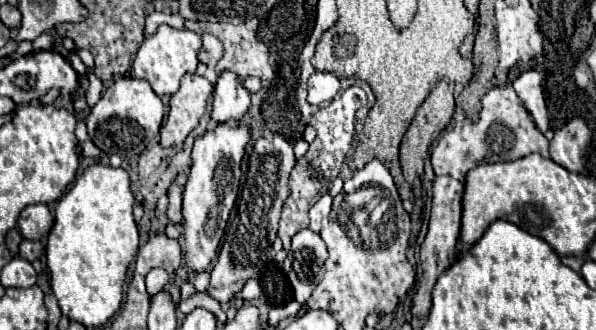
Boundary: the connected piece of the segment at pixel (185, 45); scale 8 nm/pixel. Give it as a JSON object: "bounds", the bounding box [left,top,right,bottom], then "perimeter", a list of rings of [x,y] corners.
{"bounds":[132,25,200,97],"perimeter":[[[162,25],[154,35],[144,39],[144,43],[140,45],[138,53],[134,55],[132,75],[136,79],[146,79],[160,97],[172,95],[172,93],[178,91],[180,79],[186,73],[194,73],[196,71],[198,51],[200,51],[200,37],[194,31],[174,29],[174,27]]]}

